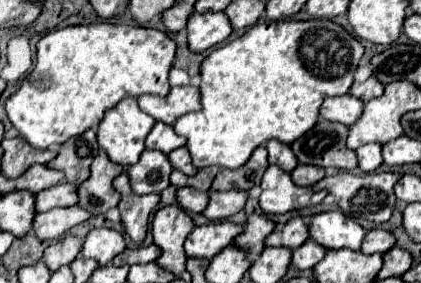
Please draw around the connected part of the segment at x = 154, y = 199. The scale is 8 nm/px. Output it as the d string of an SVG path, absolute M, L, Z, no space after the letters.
M122 173L114 179L114 189L122 195L118 209L120 209L120 219L122 219L122 225L126 229L126 235L136 245L140 245L146 237L146 231L148 231L150 211L160 201L160 195L142 195L142 197L134 195L134 191L130 189L126 173Z

